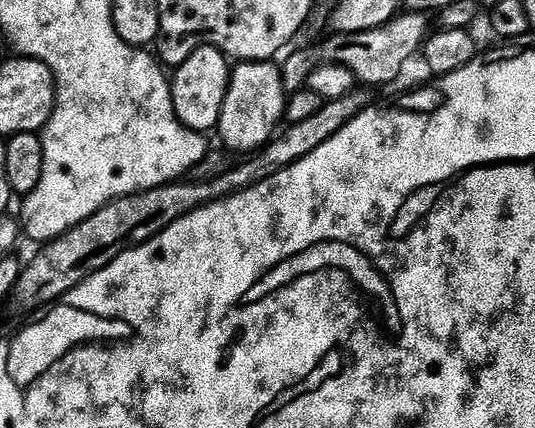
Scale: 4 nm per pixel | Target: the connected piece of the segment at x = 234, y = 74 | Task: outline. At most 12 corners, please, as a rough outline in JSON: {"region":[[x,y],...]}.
{"region":[[241,61],[215,128],[255,153],[278,134],[287,92],[273,61]]}

